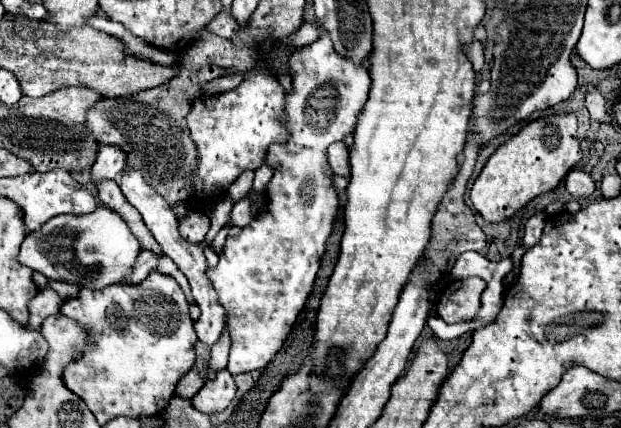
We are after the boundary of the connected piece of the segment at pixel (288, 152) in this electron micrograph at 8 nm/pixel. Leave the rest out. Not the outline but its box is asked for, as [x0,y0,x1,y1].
[207,33,371,375]

